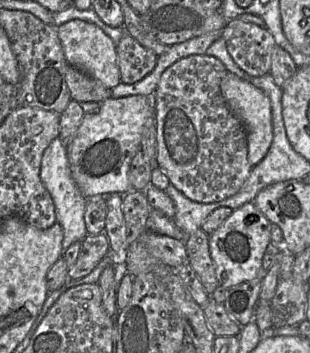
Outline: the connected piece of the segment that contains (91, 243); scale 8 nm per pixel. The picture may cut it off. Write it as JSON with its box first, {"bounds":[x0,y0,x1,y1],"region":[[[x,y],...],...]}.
{"bounds":[68,232,109,279],"region":[[[104,232],[98,235],[88,234],[82,242],[76,263],[68,267],[69,279],[80,279],[89,275],[109,252],[109,240]]]}

